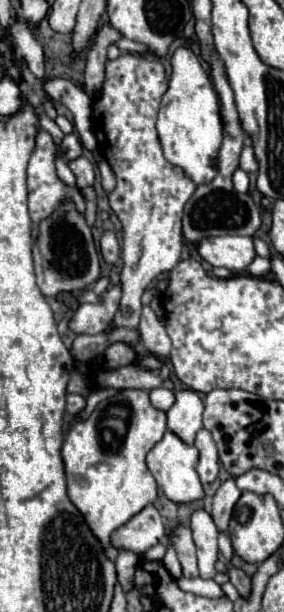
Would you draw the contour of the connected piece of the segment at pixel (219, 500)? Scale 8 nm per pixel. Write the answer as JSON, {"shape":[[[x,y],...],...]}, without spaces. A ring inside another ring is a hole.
{"shape":[[[228,478],[214,494],[214,506],[212,506],[212,518],[214,518],[214,524],[218,526],[220,532],[226,532],[228,530],[228,522],[230,522],[230,516],[232,516],[232,508],[236,504],[236,500],[240,498],[240,490],[234,482],[234,478]]]}

